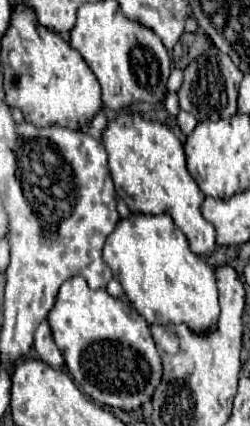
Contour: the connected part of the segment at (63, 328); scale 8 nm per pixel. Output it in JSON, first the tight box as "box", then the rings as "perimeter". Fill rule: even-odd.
{"box":[47,276,161,410],"perimeter":[[[71,276],[61,284],[47,320],[53,340],[65,358],[69,374],[89,398],[119,410],[135,410],[143,402],[151,400],[153,390],[161,380],[161,358],[149,334],[149,324],[127,302],[109,296],[103,288],[91,290],[83,276]]]}

